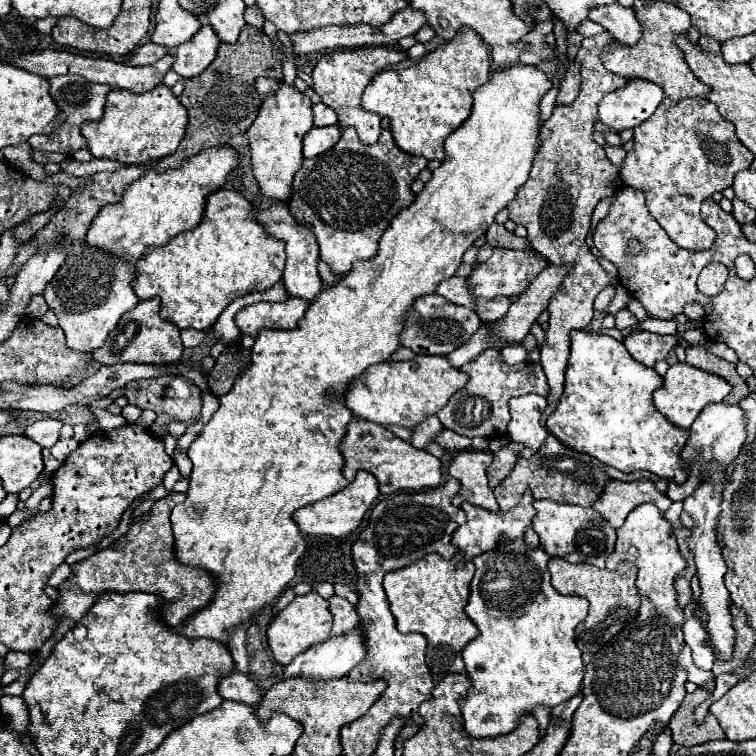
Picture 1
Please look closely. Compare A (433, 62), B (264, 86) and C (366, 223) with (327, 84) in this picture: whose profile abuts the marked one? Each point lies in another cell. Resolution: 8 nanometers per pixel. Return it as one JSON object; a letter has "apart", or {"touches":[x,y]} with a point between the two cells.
{"A":{"touches":[363,92]},"B":"apart","C":{"touches":[358,135]}}

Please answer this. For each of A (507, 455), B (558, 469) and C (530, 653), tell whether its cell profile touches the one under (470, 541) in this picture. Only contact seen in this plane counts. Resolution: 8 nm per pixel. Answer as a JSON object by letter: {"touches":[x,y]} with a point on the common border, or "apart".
{"A":"apart","B":{"touches":[519,500]},"C":{"touches":[497,546]}}

